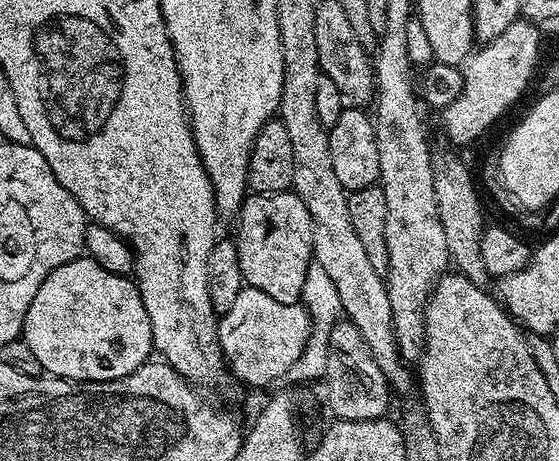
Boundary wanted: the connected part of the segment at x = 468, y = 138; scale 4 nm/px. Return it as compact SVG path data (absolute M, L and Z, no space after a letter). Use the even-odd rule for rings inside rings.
M519 18L508 26L503 34L496 39L487 41L471 55L464 66L463 94L456 97L454 102L443 109L442 115L444 130L449 140L458 145L466 146L478 139L490 126L494 125L508 110L519 100L520 96L527 93L527 88L522 85L522 80L528 75L528 70L538 60L538 38L540 39L539 25L531 23L525 18Z

